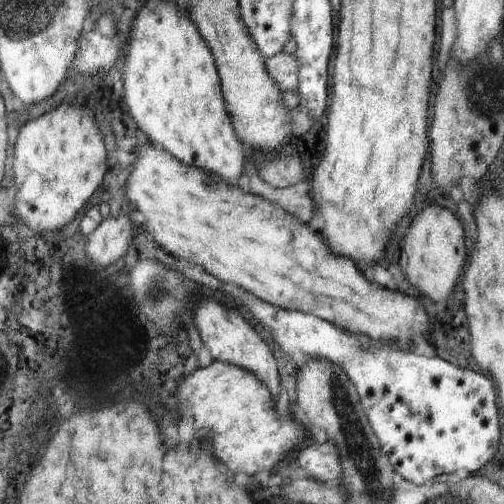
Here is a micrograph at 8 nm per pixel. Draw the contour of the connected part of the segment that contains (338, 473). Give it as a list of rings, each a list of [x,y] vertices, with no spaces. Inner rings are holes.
[[[326,441],[321,445],[309,445],[298,448],[298,458],[295,465],[306,470],[311,478],[331,484],[342,480],[342,464],[340,454],[334,442]]]

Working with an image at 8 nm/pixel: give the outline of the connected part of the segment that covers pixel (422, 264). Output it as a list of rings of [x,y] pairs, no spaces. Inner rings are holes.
[[[426,206],[410,224],[406,234],[406,252],[408,252],[408,268],[406,276],[408,280],[420,280],[422,292],[432,300],[446,300],[462,272],[462,264],[466,260],[464,250],[464,234],[462,234],[460,222],[454,218],[454,214],[440,206]]]

